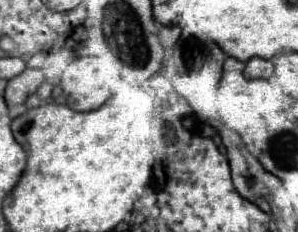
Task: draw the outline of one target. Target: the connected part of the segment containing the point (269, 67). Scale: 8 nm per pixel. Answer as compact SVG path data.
M251 58L245 66L245 78L253 80L253 78L271 78L275 72L273 62L263 60L263 58Z

